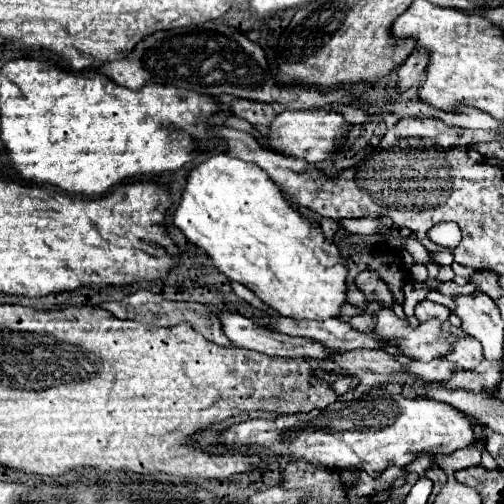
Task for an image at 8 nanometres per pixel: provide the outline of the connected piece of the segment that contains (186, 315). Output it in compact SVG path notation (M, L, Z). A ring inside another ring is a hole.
M138 290L138 292L132 292L128 294L124 300L120 302L102 302L98 304L100 308L112 312L116 318L120 320L136 320L136 322L150 322L150 324L156 324L156 326L174 326L178 322L190 322L194 326L194 330L198 330L204 338L224 346L224 344L230 344L230 340L222 334L222 328L218 326L218 322L214 322L214 318L210 318L210 314L206 314L206 306L204 304L196 304L196 302L170 302L170 300L164 300L160 294L154 294L154 292L148 292L148 290Z

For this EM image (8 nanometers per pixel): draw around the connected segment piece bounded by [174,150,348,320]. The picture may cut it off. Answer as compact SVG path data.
M202 150L200 154L204 160L190 170L182 200L174 210L174 224L182 230L182 234L204 250L222 274L248 286L280 316L290 316L294 320L336 318L340 314L340 306L346 302L344 282L348 268L338 248L324 238L322 228L292 210L282 192L256 164L232 158L218 150Z

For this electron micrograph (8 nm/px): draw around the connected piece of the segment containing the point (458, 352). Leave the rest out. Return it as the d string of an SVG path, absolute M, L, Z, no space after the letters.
M448 320L442 324L442 332L454 336L454 344L452 344L452 352L446 354L446 358L450 362L454 362L456 366L464 368L464 370L472 370L480 364L480 360L484 358L482 354L482 346L476 338L470 338L468 334L464 334L462 328L452 326Z

